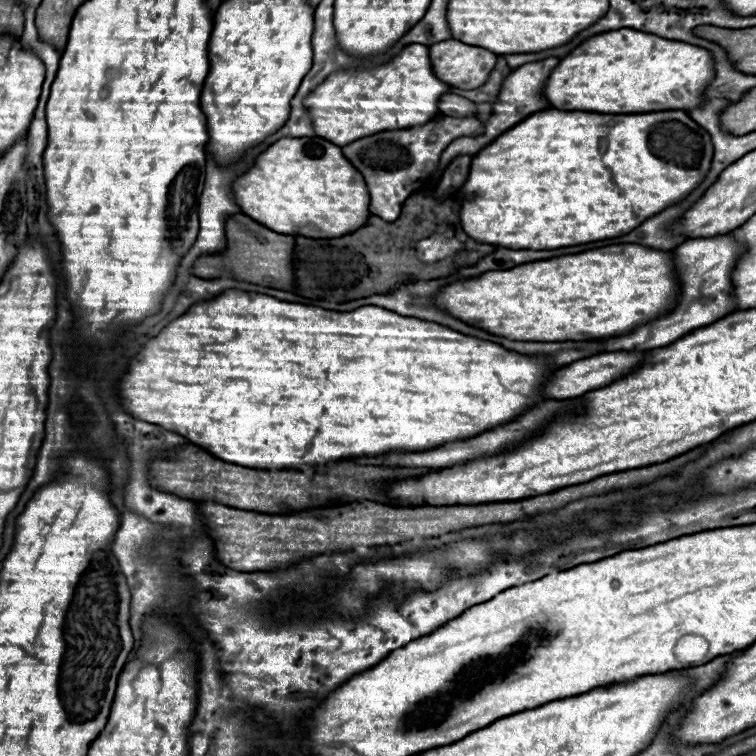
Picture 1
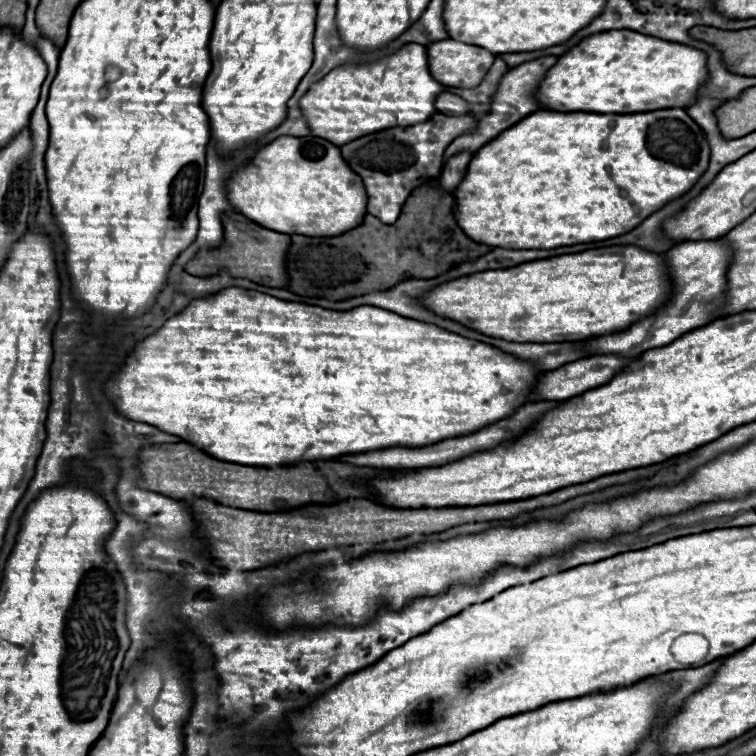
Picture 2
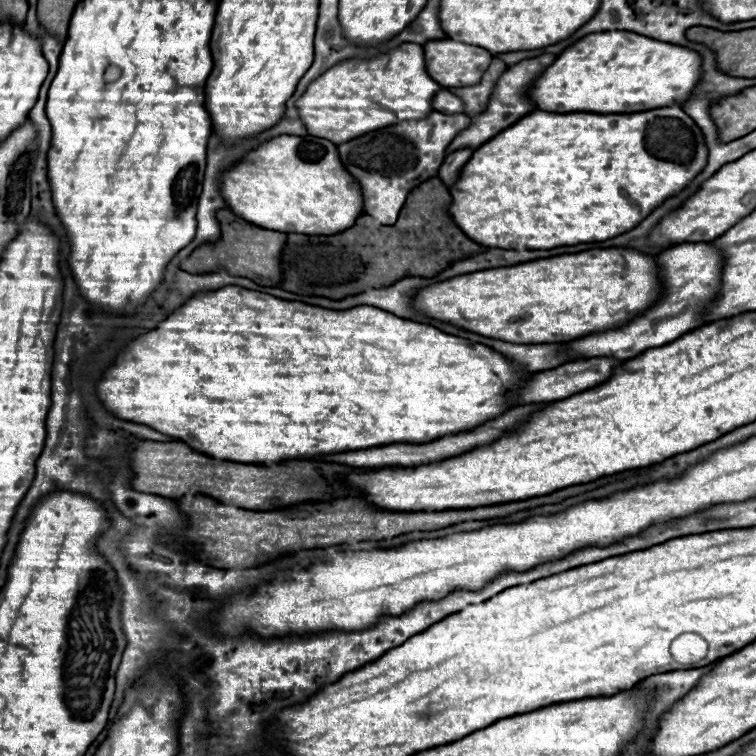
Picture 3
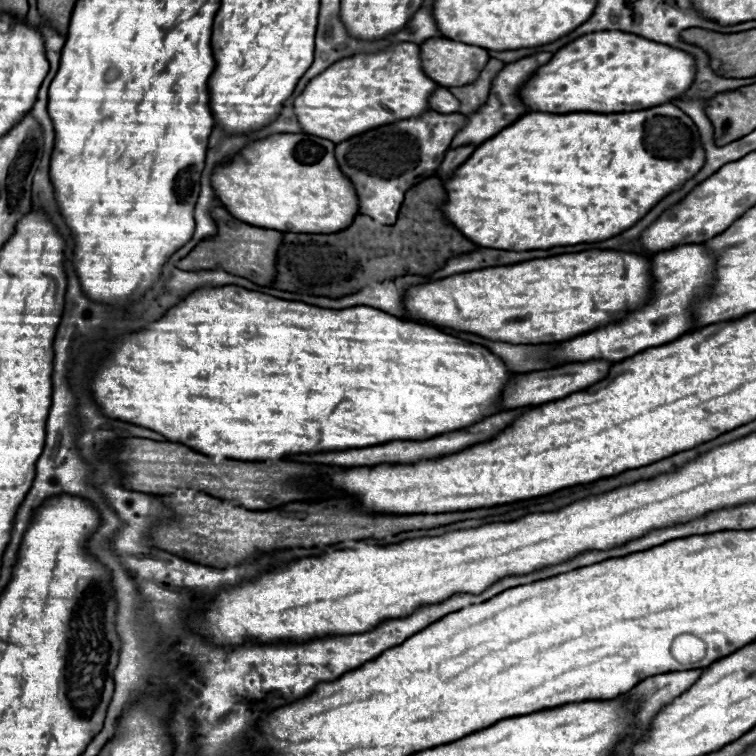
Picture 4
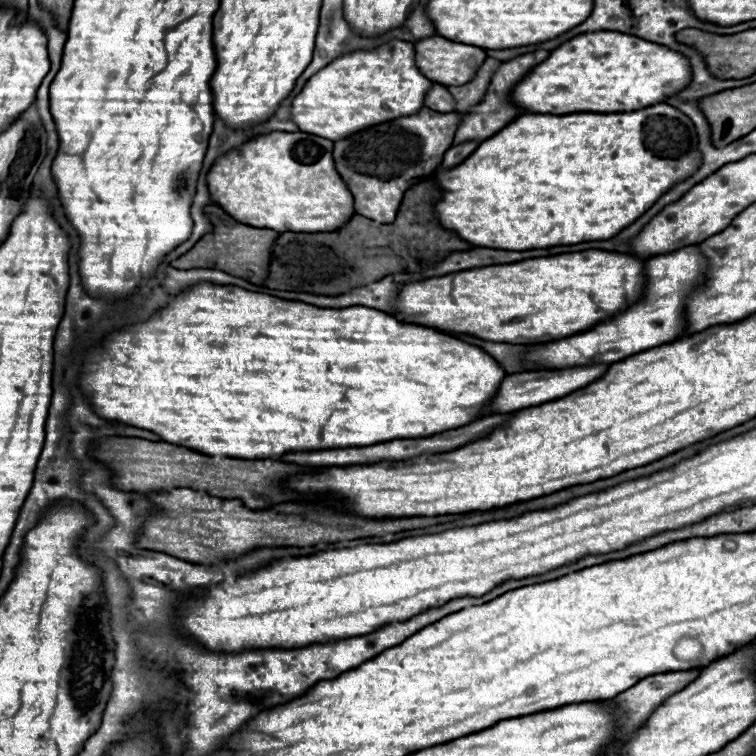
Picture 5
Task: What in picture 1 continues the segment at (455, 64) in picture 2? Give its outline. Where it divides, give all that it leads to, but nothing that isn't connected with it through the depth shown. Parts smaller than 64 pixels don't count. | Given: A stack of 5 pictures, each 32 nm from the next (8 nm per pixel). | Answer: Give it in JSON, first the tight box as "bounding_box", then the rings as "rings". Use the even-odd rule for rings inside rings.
{"bounding_box":[430,40,498,90],"rings":[[[458,40],[430,46],[430,58],[434,74],[442,82],[462,90],[480,88],[488,80],[498,60],[496,54]]]}

